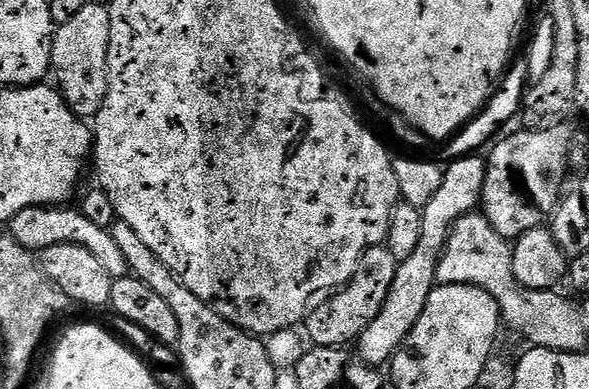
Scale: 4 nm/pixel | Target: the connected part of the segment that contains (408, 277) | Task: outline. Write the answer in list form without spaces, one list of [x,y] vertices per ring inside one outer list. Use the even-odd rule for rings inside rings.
[[[479,155],[459,157],[444,168],[441,188],[437,190],[437,195],[433,195],[433,199],[429,199],[429,203],[425,203],[421,211],[421,235],[417,239],[417,248],[413,255],[409,255],[409,259],[399,263],[395,282],[381,311],[357,342],[358,356],[368,365],[381,367],[388,364],[421,317],[421,311],[425,311],[425,303],[436,287],[437,263],[441,263],[449,231],[457,219],[476,212],[483,196],[486,170],[486,160],[482,156],[479,158]]]

